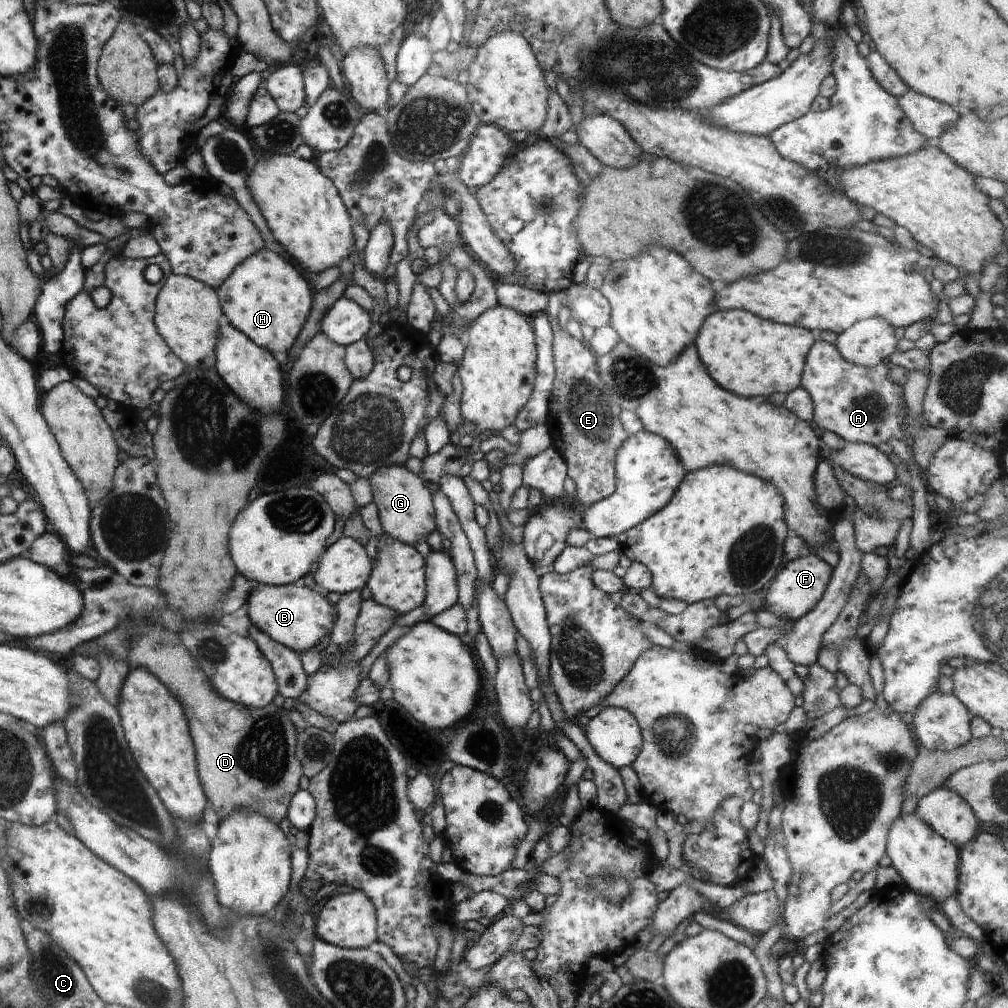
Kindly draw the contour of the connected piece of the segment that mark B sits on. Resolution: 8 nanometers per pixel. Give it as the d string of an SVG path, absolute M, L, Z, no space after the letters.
M256 583L248 596L248 616L251 624L266 632L272 640L296 652L308 652L318 644L328 642L336 622L336 606L328 598L308 587L274 586Z

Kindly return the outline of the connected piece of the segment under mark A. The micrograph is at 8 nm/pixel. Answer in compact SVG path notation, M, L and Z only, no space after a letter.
M816 337L814 346L806 356L800 387L810 395L814 405L813 425L817 430L828 430L845 442L862 442L879 446L892 439L914 444L921 428L928 426L926 418L913 418L903 410L903 386L890 380L892 366L900 365L909 370L930 370L929 353L910 349L906 353L895 351L891 360L882 361L875 367L865 367L846 362L835 344Z

